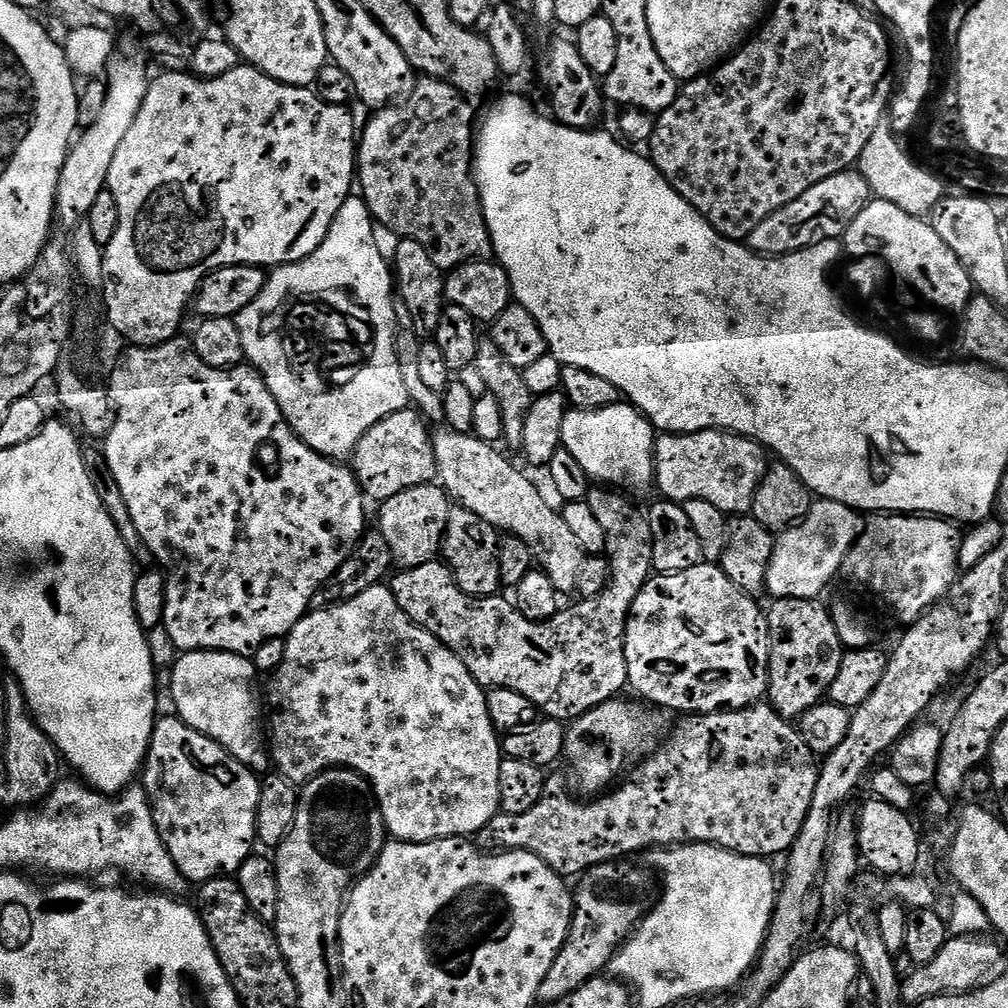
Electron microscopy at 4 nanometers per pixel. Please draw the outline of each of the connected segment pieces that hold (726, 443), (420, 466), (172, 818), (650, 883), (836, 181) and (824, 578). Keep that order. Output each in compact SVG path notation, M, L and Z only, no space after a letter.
M707 428L705 432L660 434L656 438L656 479L659 495L683 502L702 498L726 514L748 514L752 499L766 471L765 449L747 436Z
M405 410L382 418L378 426L370 426L350 457L350 467L356 473L360 490L369 501L383 502L410 490L414 486L431 484L437 479L432 436L424 416L416 410Z
M175 714L161 715L156 721L148 747L148 758L142 769L142 787L148 791L158 834L185 881L192 883L193 880L193 885L199 886L205 880L235 877L242 862L253 855L255 848L252 847L257 847L258 844L256 811L260 780L257 773L235 760L218 742L214 742L209 736L203 736Z
M609 862L595 864L593 868L587 868L574 884L574 911L572 925L568 931L566 942L554 958L554 966L550 966L550 974L542 978L542 986L538 986L537 1001L544 1006L550 1006L562 998L578 990L586 982L597 979L600 972L612 960L612 955L620 948L620 943L641 924L642 921L653 911L658 900L658 880L652 877L653 869L639 868L636 862Z
M858 172L831 175L760 222L748 236L747 247L757 254L787 255L823 240L839 239L849 222L865 208L871 198L869 184Z
M817 499L808 515L779 533L768 567L766 592L777 600L816 600L835 576L841 575L844 560L858 535L857 509L842 502Z

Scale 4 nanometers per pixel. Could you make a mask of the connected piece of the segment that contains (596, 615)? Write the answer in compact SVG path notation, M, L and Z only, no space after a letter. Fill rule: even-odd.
M608 486L589 487L586 502L590 510L594 510L594 518L598 518L602 531L606 534L610 579L597 596L581 599L577 608L565 607L549 620L531 620L517 610L511 599L503 600L503 595L467 596L456 585L452 569L439 559L417 568L397 571L391 577L390 587L396 593L398 606L419 628L424 628L434 634L434 638L441 640L462 661L466 670L470 670L481 688L514 690L522 694L522 698L530 698L530 702L534 702L545 717L561 722L577 720L579 716L605 704L607 700L617 699L623 693L620 691L629 687L624 649L628 615L634 598L638 598L647 580L652 579L654 569L647 515L643 511L639 512L627 498L629 499L623 491L613 490Z

